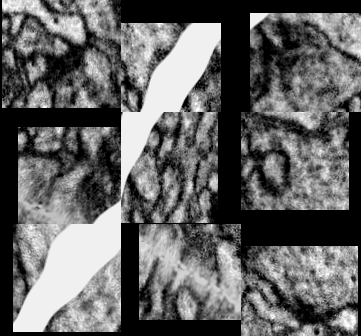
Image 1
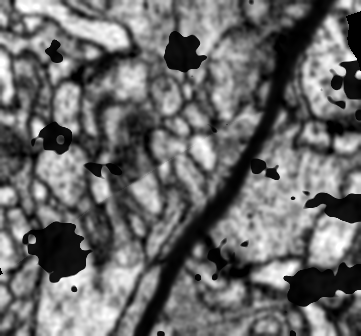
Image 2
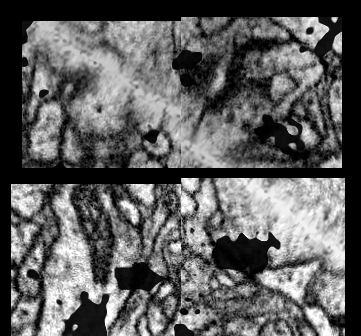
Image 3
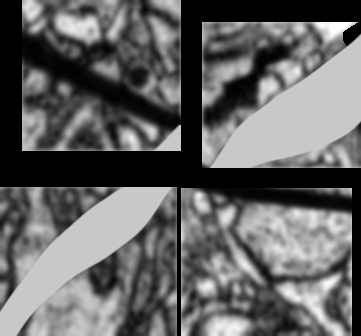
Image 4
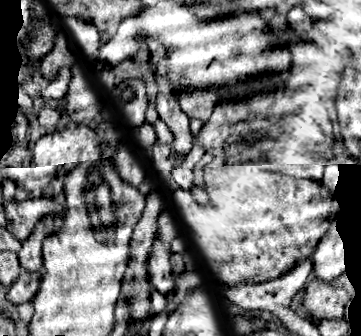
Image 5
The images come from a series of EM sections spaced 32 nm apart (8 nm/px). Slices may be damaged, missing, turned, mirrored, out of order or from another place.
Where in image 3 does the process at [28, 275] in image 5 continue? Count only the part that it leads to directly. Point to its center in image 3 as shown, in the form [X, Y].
[26, 312]

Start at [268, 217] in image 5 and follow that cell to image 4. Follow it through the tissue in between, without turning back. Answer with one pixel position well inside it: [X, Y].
[300, 224]

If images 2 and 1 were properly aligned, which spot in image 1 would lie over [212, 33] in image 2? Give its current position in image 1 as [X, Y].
[147, 41]

